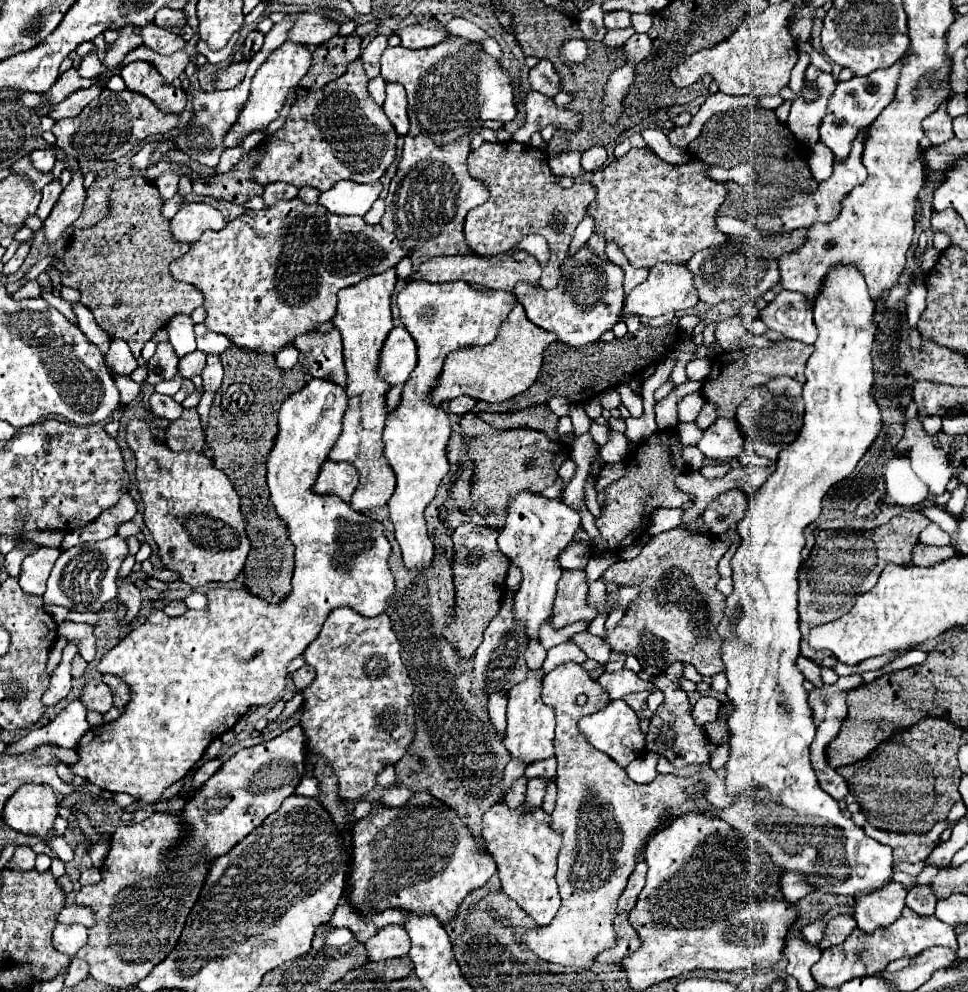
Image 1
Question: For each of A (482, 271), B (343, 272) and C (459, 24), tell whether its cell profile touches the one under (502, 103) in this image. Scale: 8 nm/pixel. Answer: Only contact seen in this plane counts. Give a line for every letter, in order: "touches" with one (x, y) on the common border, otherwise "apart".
A: touches (452, 255)
B: touches (396, 237)
C: touches (466, 38)

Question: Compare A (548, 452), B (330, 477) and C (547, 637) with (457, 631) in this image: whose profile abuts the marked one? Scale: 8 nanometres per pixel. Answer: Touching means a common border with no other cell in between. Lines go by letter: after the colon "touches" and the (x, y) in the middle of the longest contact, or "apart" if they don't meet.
A: touches (491, 527)
B: apart
C: apart

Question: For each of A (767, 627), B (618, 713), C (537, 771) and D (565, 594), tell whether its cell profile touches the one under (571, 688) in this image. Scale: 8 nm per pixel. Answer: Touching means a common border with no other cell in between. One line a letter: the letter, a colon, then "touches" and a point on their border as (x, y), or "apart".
A: touches (729, 792)
B: touches (591, 743)
C: touches (556, 766)
D: apart

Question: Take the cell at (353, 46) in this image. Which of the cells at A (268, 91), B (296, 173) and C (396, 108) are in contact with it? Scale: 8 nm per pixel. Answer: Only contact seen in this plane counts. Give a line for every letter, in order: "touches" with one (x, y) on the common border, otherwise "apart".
A: touches (307, 70)
B: touches (328, 81)
C: apart

